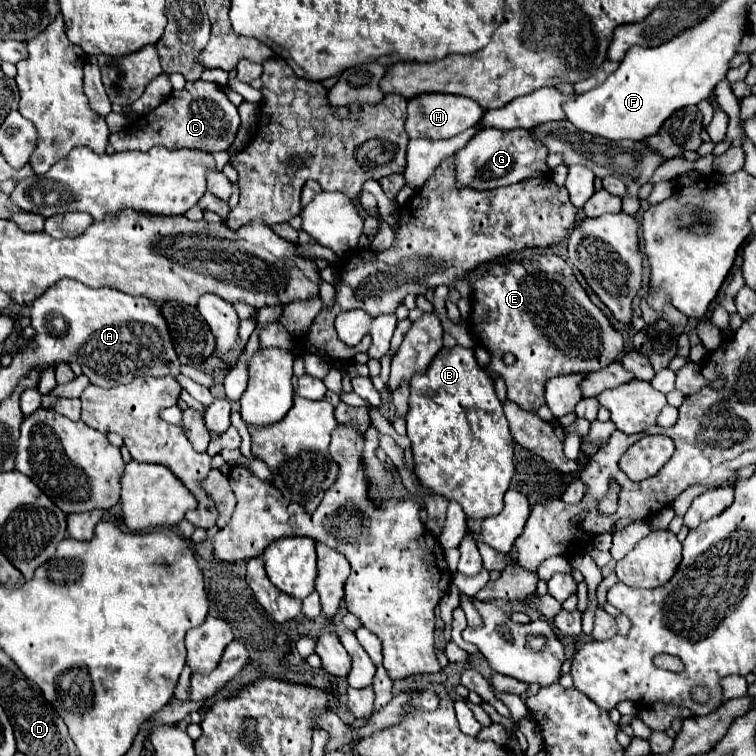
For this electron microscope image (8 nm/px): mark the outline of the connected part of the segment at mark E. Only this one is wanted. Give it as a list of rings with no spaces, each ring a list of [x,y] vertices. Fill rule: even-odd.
[[[543,254],[533,256],[531,264],[539,266],[539,270],[527,270],[525,262],[519,262],[493,266],[479,278],[469,326],[477,344],[485,346],[493,356],[489,370],[505,378],[507,398],[523,410],[537,412],[545,404],[545,382],[549,378],[609,366],[621,354],[623,338],[589,300],[563,258]],[[507,352],[515,356],[511,366],[503,362]]]

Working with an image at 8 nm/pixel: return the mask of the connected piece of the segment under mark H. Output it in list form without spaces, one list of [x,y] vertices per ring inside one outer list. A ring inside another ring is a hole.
[[[421,94],[407,102],[405,132],[409,138],[429,138],[429,140],[447,140],[463,130],[471,128],[483,118],[485,110],[471,98],[451,96],[451,94]]]

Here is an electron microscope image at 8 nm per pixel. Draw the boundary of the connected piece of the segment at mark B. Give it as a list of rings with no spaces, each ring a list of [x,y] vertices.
[[[453,346],[443,348],[425,374],[415,374],[409,384],[409,414],[407,436],[411,440],[411,452],[415,462],[415,476],[423,486],[461,504],[469,518],[489,518],[503,510],[503,496],[509,488],[515,464],[513,464],[513,438],[503,414],[503,406],[495,394],[491,374],[481,368],[471,348]]]

